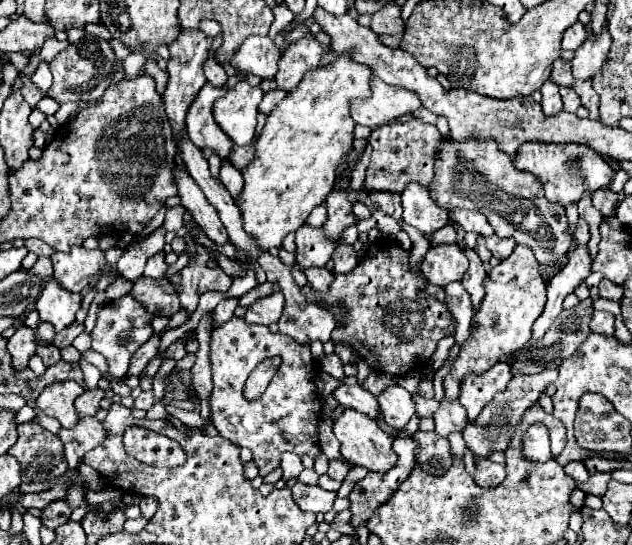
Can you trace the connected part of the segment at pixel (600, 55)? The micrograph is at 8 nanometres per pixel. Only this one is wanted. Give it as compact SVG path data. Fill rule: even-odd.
M603 28L601 36L591 36L575 50L575 58L571 60L573 74L577 80L591 80L595 72L603 68L603 62L607 60L607 52L611 46L611 36L607 28Z

